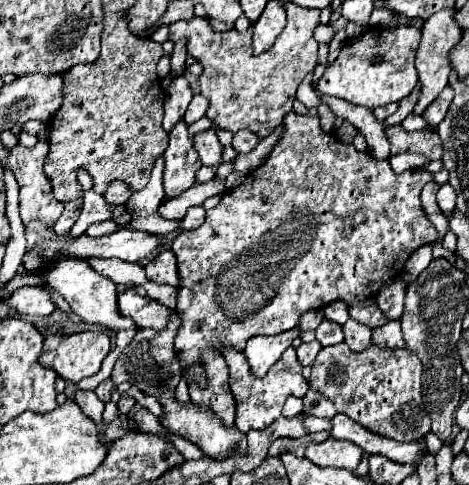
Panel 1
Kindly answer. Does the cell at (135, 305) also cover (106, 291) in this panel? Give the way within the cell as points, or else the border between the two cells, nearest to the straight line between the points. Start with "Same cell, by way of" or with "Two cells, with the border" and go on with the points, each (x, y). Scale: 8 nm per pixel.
Two cells, with the border (120, 289), (118, 294), (120, 312), (124, 316), (130, 316), (137, 327)

